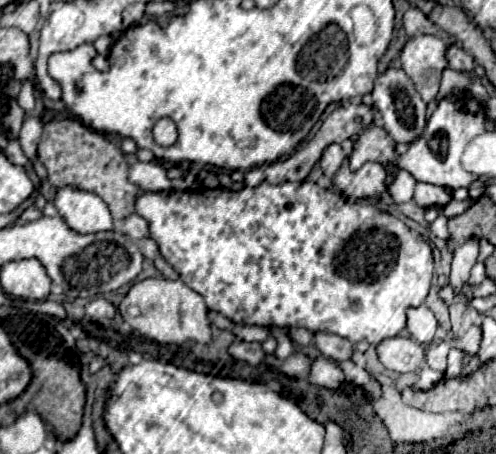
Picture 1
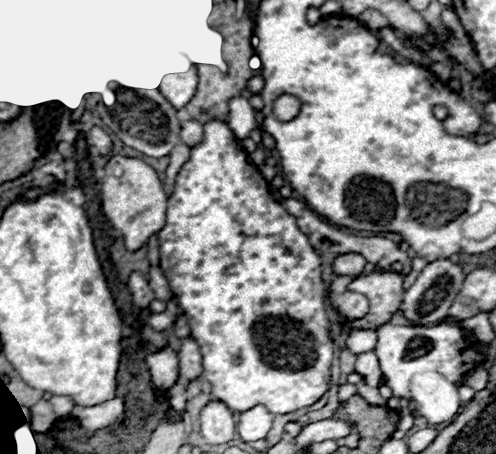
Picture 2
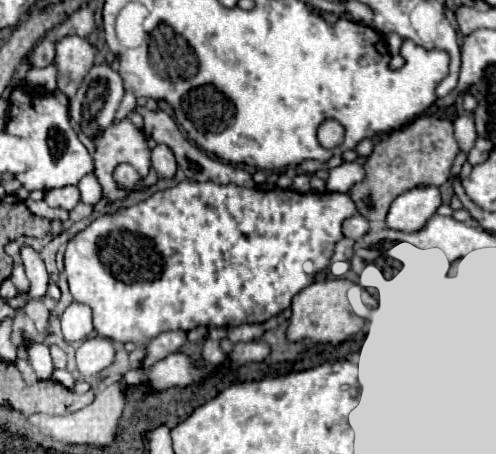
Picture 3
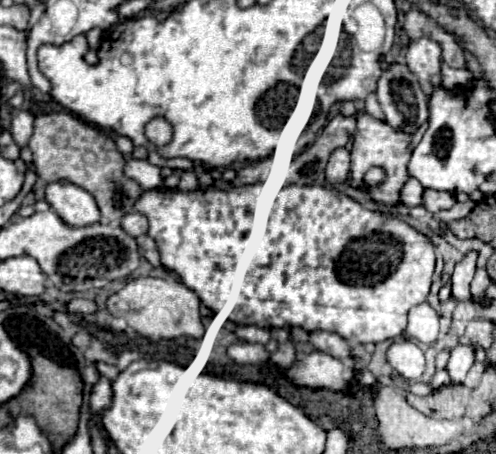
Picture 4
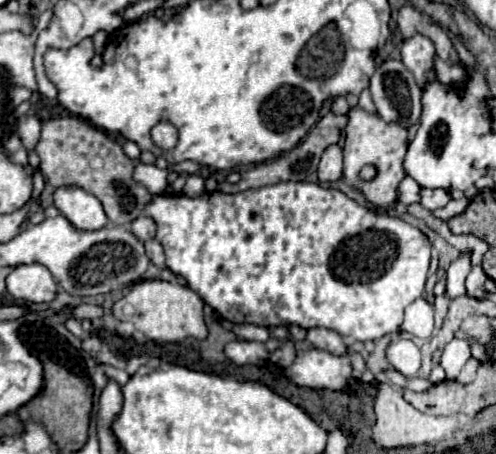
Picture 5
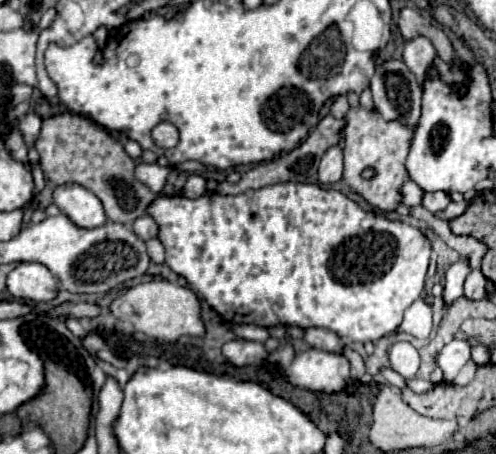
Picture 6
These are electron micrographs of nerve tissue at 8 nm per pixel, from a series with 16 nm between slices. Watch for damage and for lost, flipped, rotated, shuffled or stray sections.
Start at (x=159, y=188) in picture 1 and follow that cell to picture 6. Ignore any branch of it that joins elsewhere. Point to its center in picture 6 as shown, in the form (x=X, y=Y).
(x=154, y=176)

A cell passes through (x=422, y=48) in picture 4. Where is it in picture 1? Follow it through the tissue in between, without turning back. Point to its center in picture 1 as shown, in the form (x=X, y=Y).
(x=423, y=59)

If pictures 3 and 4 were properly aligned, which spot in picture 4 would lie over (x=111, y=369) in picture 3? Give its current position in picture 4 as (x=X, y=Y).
(x=388, y=371)

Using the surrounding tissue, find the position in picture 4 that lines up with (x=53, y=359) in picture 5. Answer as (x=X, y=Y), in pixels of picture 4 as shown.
(x=43, y=353)

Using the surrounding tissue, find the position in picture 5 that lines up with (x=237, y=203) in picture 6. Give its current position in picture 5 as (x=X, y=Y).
(x=237, y=203)

